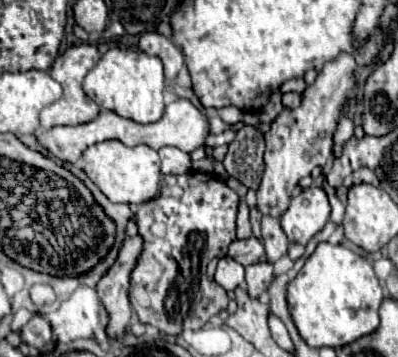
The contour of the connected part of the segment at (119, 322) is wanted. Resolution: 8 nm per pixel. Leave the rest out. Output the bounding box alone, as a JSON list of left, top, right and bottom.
[97,235,143,337]

